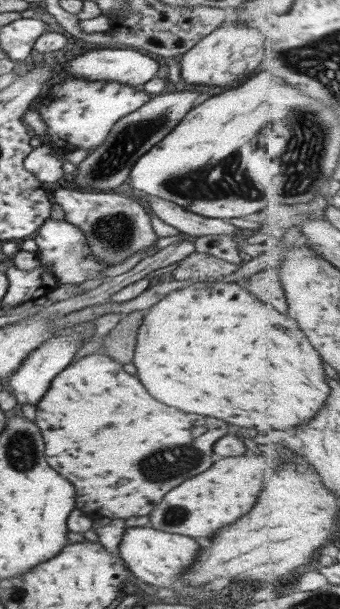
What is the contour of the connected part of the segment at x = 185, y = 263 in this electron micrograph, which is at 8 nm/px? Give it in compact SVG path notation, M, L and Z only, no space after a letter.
M194 251L178 262L176 268L171 271L171 275L176 281L187 278L193 278L196 281L196 279L220 278L236 269L236 265L228 263L226 260Z

